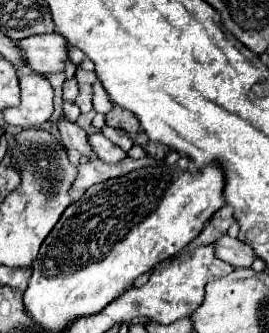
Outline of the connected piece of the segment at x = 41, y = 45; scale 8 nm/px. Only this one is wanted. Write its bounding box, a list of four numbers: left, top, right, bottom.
[17,33,67,75]

